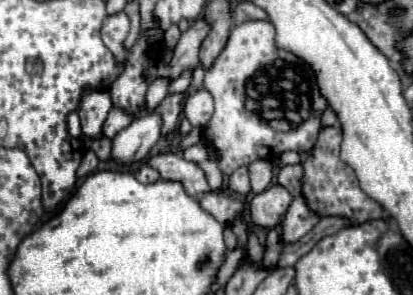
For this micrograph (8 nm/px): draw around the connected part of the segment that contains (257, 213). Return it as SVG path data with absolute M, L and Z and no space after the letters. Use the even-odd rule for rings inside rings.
M271 185L263 193L257 193L249 201L249 223L265 229L273 229L281 223L287 207L291 205L291 193L281 185Z

